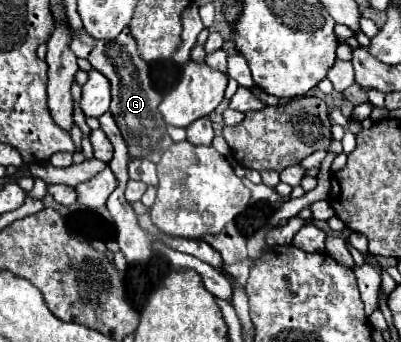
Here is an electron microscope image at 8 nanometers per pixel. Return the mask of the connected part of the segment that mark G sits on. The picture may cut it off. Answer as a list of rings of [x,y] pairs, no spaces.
[[[126,27],[114,41],[96,41],[90,35],[74,35],[72,41],[72,53],[76,57],[84,57],[92,63],[94,69],[104,73],[112,85],[112,105],[110,113],[114,115],[124,141],[128,143],[130,159],[142,157],[152,159],[154,163],[160,159],[166,147],[172,145],[172,139],[166,133],[166,123],[158,111],[160,95],[150,87],[148,77],[148,63],[136,61],[136,39],[130,33],[130,27]]]

